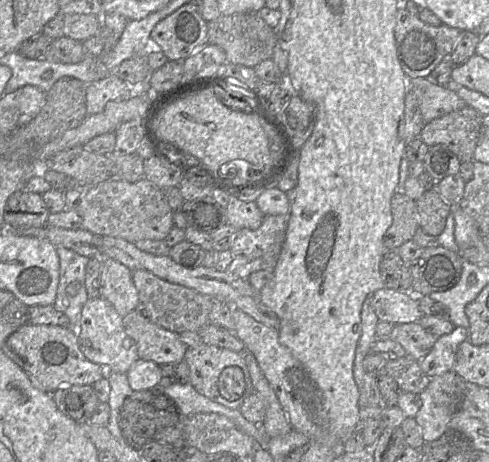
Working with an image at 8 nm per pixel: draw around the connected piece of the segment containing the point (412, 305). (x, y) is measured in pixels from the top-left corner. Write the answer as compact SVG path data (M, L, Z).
M381 288L371 295L372 305L380 321L404 324L418 322L424 315L419 309L418 297L411 292L400 292L389 288Z

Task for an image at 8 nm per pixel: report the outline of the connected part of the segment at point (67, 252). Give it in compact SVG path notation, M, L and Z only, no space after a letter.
M57 247L57 254L59 284L53 307L65 314L70 320L70 327L77 330L82 308L89 299L85 286L89 258L64 247Z

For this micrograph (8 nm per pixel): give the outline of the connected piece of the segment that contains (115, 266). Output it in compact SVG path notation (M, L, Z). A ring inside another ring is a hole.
M103 259L100 296L109 301L122 317L134 311L138 305L138 291L133 271L114 259Z

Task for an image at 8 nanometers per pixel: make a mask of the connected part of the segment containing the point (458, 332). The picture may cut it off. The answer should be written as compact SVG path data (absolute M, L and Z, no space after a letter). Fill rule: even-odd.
M458 326L451 333L438 337L431 351L419 361L423 372L433 378L453 371L457 349L468 339L468 334L467 328Z

